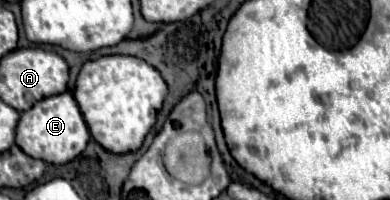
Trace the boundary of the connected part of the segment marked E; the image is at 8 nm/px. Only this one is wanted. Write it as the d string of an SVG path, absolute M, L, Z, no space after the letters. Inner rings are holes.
M60 93L38 101L20 115L20 123L16 127L16 145L30 157L54 165L64 165L78 157L86 149L88 141L90 131L72 93Z

